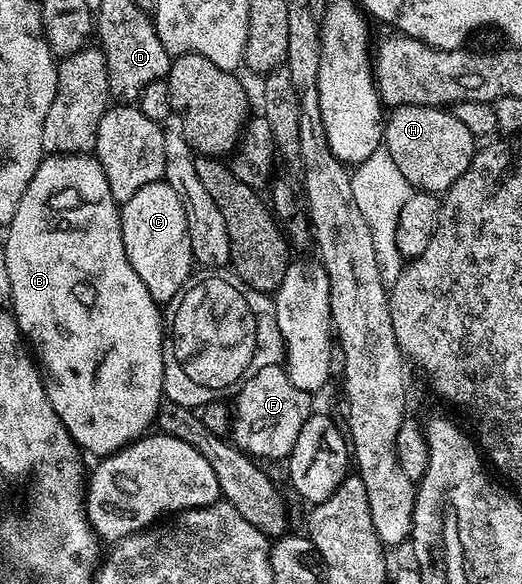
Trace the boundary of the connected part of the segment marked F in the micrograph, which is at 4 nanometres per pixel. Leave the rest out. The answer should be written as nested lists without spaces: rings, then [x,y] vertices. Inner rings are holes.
[[[281,365],[263,367],[263,371],[255,371],[251,379],[236,390],[237,406],[233,405],[231,441],[245,454],[249,454],[253,459],[266,457],[269,461],[277,461],[288,458],[290,451],[295,447],[295,439],[299,439],[299,430],[303,428],[303,423],[308,419],[311,412],[310,394],[304,393],[295,383],[291,383],[288,372]]]

